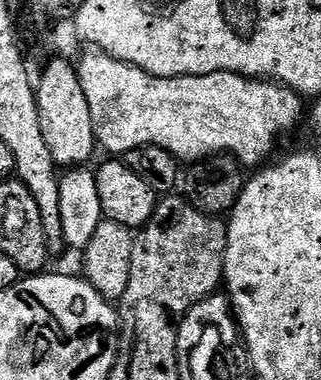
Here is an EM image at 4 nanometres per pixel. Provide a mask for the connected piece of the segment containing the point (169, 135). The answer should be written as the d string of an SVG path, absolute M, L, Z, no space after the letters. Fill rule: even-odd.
M89 53L76 64L77 76L91 108L93 137L114 156L124 156L126 151L143 145L159 145L170 151L179 161L200 161L211 155L231 155L246 169L257 169L270 158L277 142L288 131L301 123L302 96L282 84L263 79L249 79L220 71L211 75L188 75L174 79L160 79L143 69L131 66L104 53Z

